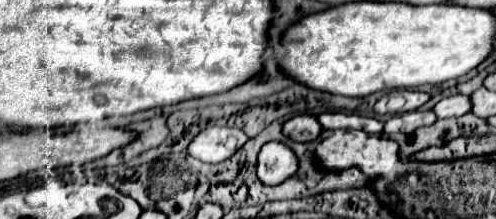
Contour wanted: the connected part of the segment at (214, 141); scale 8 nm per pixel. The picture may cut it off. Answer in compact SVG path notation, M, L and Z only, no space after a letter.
M211 126L201 130L191 140L191 144L187 146L187 154L207 164L219 164L231 158L247 140L249 138L239 128Z

